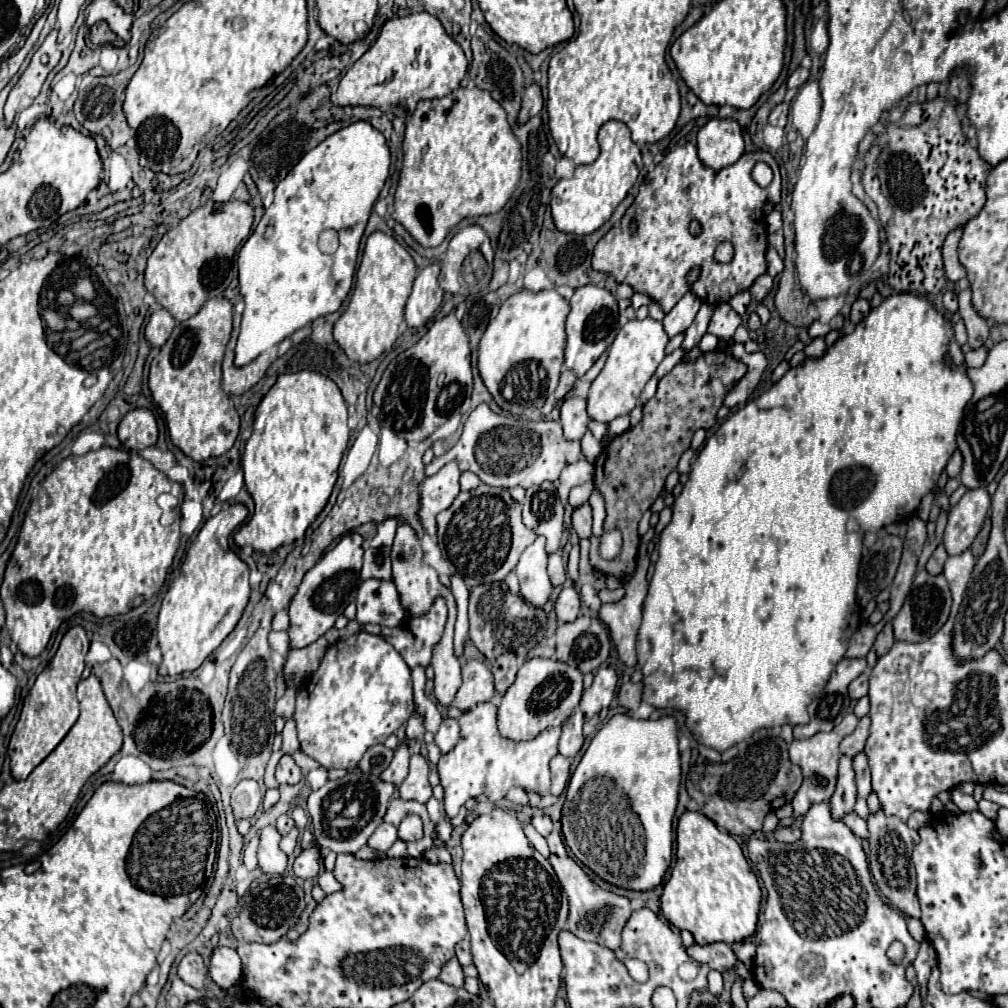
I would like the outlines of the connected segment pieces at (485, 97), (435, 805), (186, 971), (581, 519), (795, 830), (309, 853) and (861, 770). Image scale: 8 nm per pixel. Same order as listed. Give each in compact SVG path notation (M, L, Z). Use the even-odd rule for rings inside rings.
M458 88L444 98L422 100L406 122L402 150L404 164L396 190L394 220L400 222L422 246L442 244L448 232L468 216L496 214L504 208L520 180L520 142L508 126L504 108L482 88Z
M432 796L426 803L426 806L428 806L428 814L432 822L434 823L434 828L436 828L441 818L442 804L435 797Z
M188 952L182 962L178 964L178 976L186 982L186 984L192 984L194 988L202 988L204 982L206 982L206 974L208 974L208 968L202 960L202 956L198 952Z
M582 504L578 510L572 512L572 528L576 530L578 538L590 538L592 536L590 504Z
M778 826L774 830L774 838L778 842L796 842L800 838L800 828L798 826Z
M314 846L302 850L302 854L294 860L294 874L302 880L312 880L316 878L320 872L320 864L318 864L318 850Z
M858 754L854 758L854 772L856 772L856 788L858 788L858 796L860 798L868 798L868 794L872 792L870 786L870 768L868 768L868 758L862 754Z

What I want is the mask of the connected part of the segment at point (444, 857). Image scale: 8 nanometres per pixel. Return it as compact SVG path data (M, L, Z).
M432 846L426 854L424 854L424 860L436 864L436 862L446 862L446 864L452 864L452 856L450 852L444 848L444 846Z

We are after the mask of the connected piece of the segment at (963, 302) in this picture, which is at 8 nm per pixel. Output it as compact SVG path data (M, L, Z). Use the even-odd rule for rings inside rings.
M968 288L958 294L958 304L960 304L958 312L960 312L962 320L964 320L966 330L968 330L970 348L982 348L984 342L988 340L988 330L990 328L988 328L988 322L984 318L976 316L976 310L972 308L972 300L970 300L970 290Z

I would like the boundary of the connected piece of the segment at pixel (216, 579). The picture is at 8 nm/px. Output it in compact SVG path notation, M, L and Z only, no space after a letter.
M244 504L226 506L216 516L212 516L204 522L204 526L200 528L192 546L188 548L180 576L168 588L168 592L162 600L160 614L158 614L156 632L158 632L160 650L164 656L160 670L158 670L160 676L178 676L182 672L192 672L192 670L200 668L200 664L222 644L222 640L236 628L238 620L242 618L244 608L250 600L250 582L248 582L250 568L246 562L242 562L236 556L236 552L230 550L230 546L224 546L222 538L230 538L230 534L246 520L246 516L248 516L248 508Z

